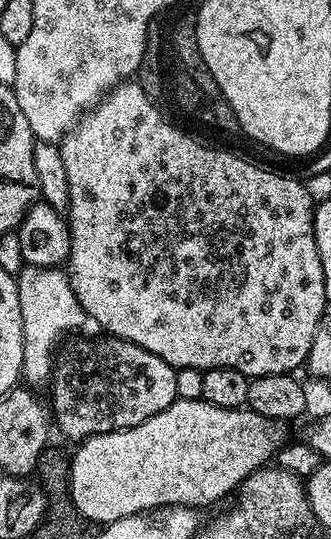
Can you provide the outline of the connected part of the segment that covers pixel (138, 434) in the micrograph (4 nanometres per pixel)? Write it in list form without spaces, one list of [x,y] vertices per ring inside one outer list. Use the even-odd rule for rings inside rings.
[[[177,399],[165,407],[165,411],[153,415],[153,419],[137,423],[137,427],[93,435],[78,442],[76,449],[79,450],[72,452],[69,457],[71,498],[77,511],[96,523],[143,515],[160,507],[211,505],[226,493],[234,494],[248,477],[264,468],[270,462],[267,460],[270,457],[272,460],[278,454],[285,444],[283,429],[280,422],[257,415],[246,407],[226,409],[213,407],[213,403],[204,400]]]

